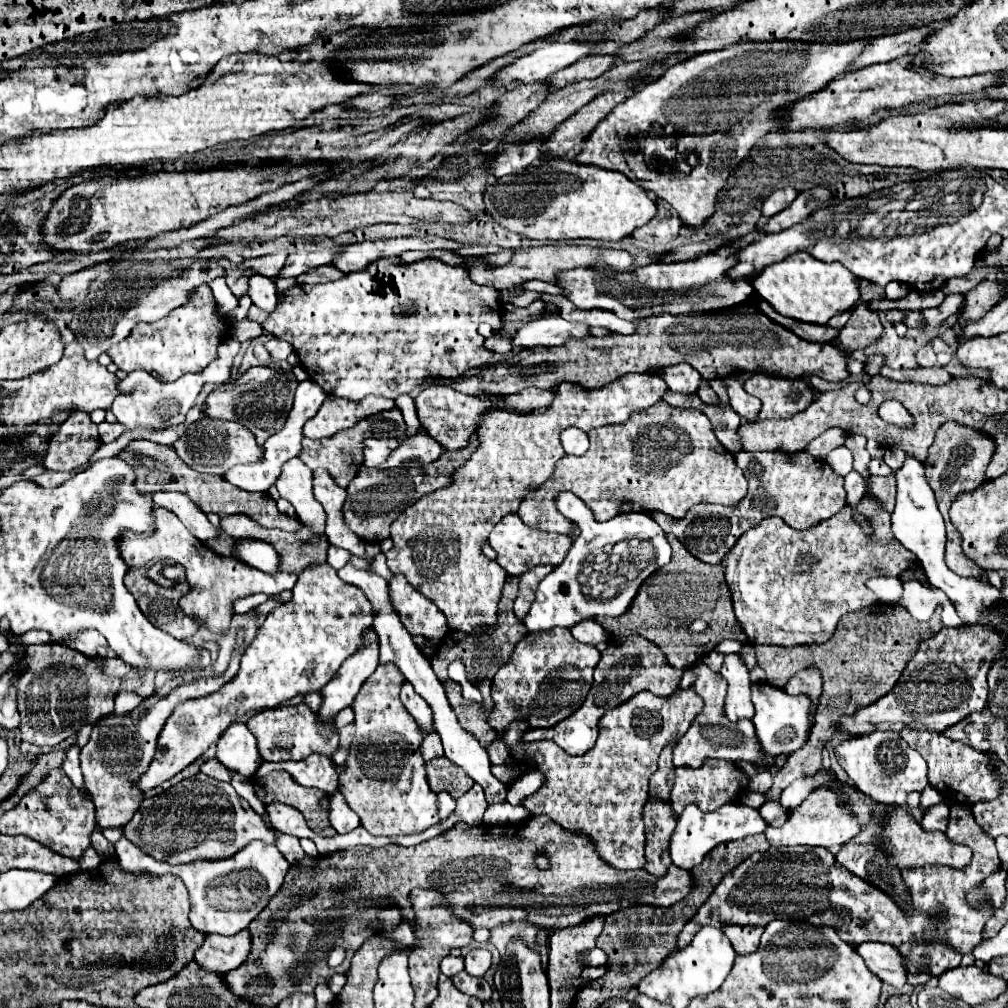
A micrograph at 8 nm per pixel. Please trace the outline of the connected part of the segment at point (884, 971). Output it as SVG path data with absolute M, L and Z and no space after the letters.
M861 943L857 953L863 957L867 967L885 983L903 987L907 981L907 957L889 943Z

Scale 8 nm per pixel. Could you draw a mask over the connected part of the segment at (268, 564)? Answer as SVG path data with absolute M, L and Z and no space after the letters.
M233 539L231 557L239 559L263 573L269 573L269 575L275 575L281 565L275 547L271 547L271 543L259 541L259 539Z

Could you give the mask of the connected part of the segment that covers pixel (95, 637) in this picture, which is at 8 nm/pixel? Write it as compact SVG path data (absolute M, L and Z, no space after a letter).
M95 629L79 633L79 635L75 635L75 639L55 639L55 641L63 643L67 647L75 647L77 651L81 651L87 657L95 657L97 655L97 647L99 645L107 645L103 635L99 635L99 631L95 631Z

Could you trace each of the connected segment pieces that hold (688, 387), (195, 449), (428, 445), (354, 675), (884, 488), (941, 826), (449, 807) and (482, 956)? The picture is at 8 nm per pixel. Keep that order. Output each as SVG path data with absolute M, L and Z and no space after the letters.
M687 363L649 369L647 373L663 377L665 383L669 385L669 389L679 391L679 393L695 393L697 387L699 387L699 381L701 381L701 375Z
M201 417L199 421L191 423L185 433L173 443L173 449L191 469L215 475L223 475L223 471L231 469L237 463L253 463L263 455L263 447L257 447L255 437L247 427L207 417Z
M417 433L399 443L383 467L421 467L439 459L443 449L427 433Z
M369 627L363 631L363 645L353 653L337 671L335 679L323 687L323 707L317 713L319 719L325 723L321 729L323 735L331 735L333 717L343 709L349 707L359 687L365 683L365 679L375 671L379 665L379 637Z
M887 475L887 477L871 477L869 483L869 491L889 509L893 511L895 505L895 475Z
M945 802L937 803L933 805L931 809L925 811L923 819L921 819L921 825L925 829L939 829L939 831L945 831L949 820L950 809Z
M447 791L439 793L437 799L439 799L439 817L441 817L441 819L447 819L447 817L453 813L453 809L455 809L457 799L455 799L451 793L447 793Z
M473 949L465 957L465 971L471 975L485 975L485 971L491 967L491 953L487 949Z

